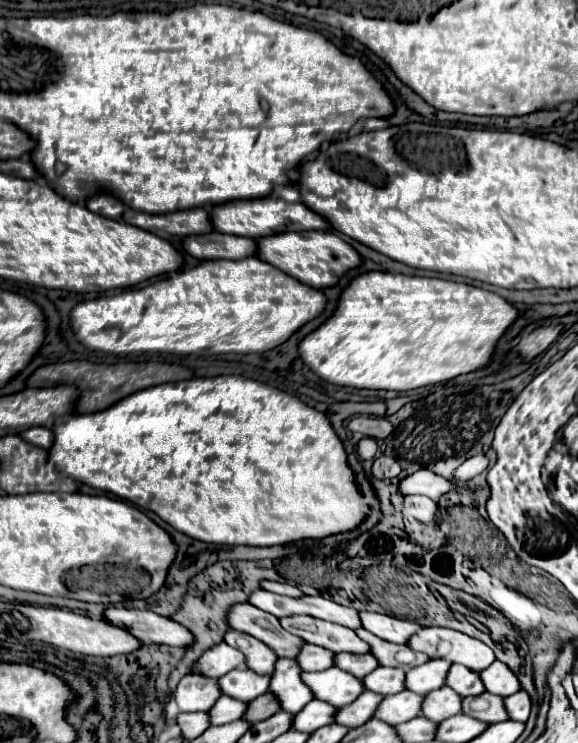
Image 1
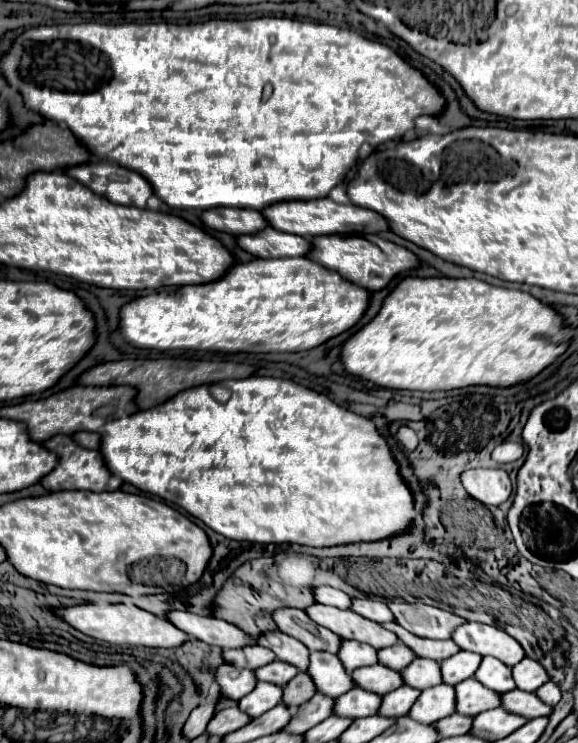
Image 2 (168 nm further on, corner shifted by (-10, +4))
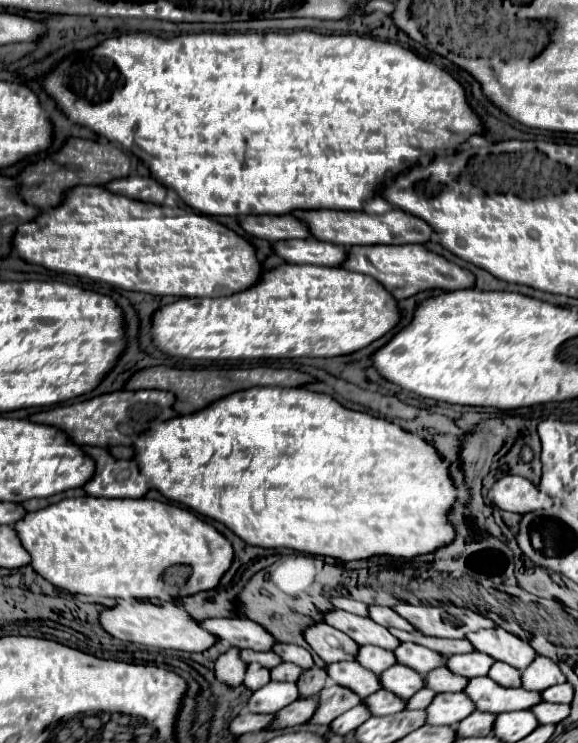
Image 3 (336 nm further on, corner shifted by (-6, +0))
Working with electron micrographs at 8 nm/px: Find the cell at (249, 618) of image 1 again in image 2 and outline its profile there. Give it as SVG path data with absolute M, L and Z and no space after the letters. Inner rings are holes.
M278 609L278 611L274 611L272 617L282 633L298 639L310 651L338 653L338 647L342 645L340 635L334 635L326 627L310 621L306 611L302 611L302 609Z

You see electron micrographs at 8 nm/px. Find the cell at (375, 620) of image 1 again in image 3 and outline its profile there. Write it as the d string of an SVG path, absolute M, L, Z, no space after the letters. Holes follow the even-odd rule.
M398 603L392 607L404 617L414 629L422 635L430 637L444 637L444 639L464 639L466 633L490 627L490 619L474 613L472 609L456 607L456 605L442 605L442 607L424 607L424 605L408 605Z

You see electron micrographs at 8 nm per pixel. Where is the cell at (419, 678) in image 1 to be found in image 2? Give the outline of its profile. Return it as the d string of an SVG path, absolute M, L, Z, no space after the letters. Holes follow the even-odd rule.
M460 651L452 657L448 657L446 661L442 661L444 683L458 685L462 679L472 677L476 673L476 669L480 667L480 661L482 661L482 655L470 653L470 651Z

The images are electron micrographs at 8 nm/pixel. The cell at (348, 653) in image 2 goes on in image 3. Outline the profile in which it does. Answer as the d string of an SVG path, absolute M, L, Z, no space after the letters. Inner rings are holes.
M362 645L358 649L358 653L356 653L356 661L364 669L368 669L368 671L372 671L376 675L380 675L384 669L388 669L390 665L396 663L392 651L386 651L386 649L374 647L374 645Z

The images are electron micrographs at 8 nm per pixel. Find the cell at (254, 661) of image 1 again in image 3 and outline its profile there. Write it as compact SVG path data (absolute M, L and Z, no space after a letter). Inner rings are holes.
M274 643L272 651L276 655L282 657L282 661L290 661L294 665L298 665L300 669L310 669L314 665L312 655L308 649L300 647L300 645L290 645L290 643Z

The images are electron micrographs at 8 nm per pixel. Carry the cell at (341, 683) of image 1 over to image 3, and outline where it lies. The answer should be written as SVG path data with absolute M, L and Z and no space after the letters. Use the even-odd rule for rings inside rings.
M402 665L388 667L384 673L380 673L380 685L382 685L382 689L398 695L400 699L410 699L410 695L414 695L414 691L424 687L422 675L418 675L416 671L410 671L408 667L402 667Z

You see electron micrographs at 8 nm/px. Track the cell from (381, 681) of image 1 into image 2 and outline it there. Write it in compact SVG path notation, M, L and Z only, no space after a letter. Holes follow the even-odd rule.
M416 659L402 671L404 683L412 685L416 689L426 689L442 683L442 673L440 673L440 663L432 659Z

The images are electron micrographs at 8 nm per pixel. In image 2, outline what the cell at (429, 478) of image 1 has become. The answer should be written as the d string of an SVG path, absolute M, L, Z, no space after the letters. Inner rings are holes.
M472 469L462 473L464 489L484 505L502 505L514 491L510 475L502 469Z

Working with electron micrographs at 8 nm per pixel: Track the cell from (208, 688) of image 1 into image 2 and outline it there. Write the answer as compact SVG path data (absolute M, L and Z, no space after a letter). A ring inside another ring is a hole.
M224 663L216 671L216 685L222 689L222 695L228 699L242 699L256 687L254 671L252 669L242 669L234 667L230 663Z

